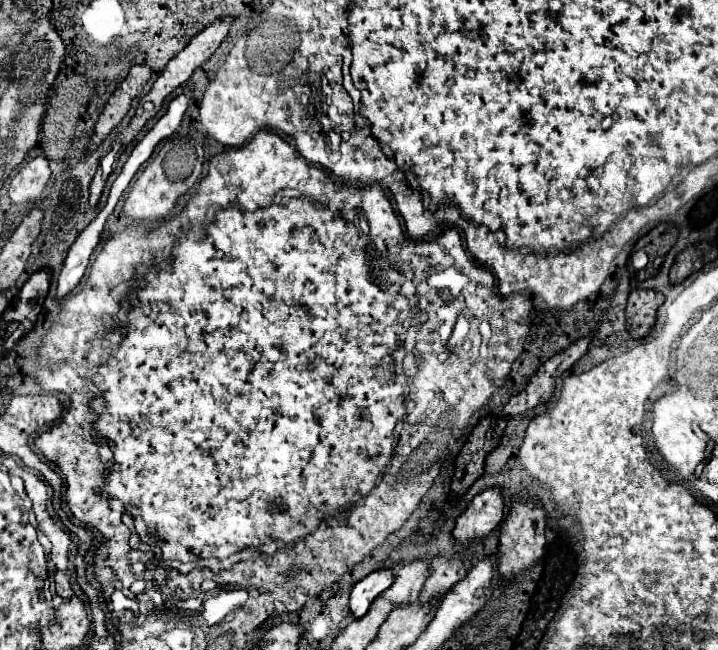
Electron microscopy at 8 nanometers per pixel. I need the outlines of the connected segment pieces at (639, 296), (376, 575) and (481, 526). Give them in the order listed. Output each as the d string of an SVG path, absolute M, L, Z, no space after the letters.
M633 290L627 300L627 332L633 338L645 338L655 324L657 308L665 296L657 290Z
M385 568L385 570L375 570L369 576L365 576L361 582L357 582L351 590L351 602L349 602L349 608L355 614L355 618L365 616L371 602L381 592L385 592L393 584L393 580L395 580L393 572L389 568Z
M501 486L483 490L469 502L467 510L459 516L457 526L453 530L455 540L459 544L467 544L473 538L487 536L503 520L503 516L505 516L503 508L505 508L505 504L503 504L503 488Z

